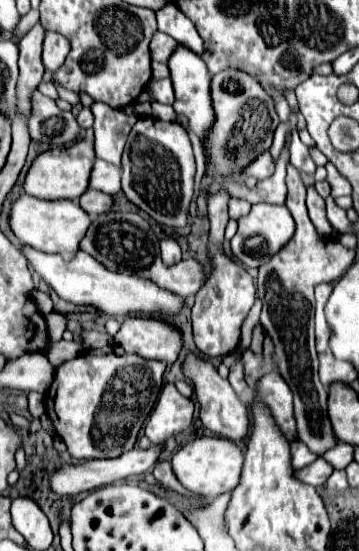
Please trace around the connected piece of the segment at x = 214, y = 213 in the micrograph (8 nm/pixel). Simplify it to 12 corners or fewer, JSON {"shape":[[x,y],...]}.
{"shape":[[225,190],[209,198],[215,268],[191,314],[207,358],[237,348],[255,302],[251,274],[221,252]]}

